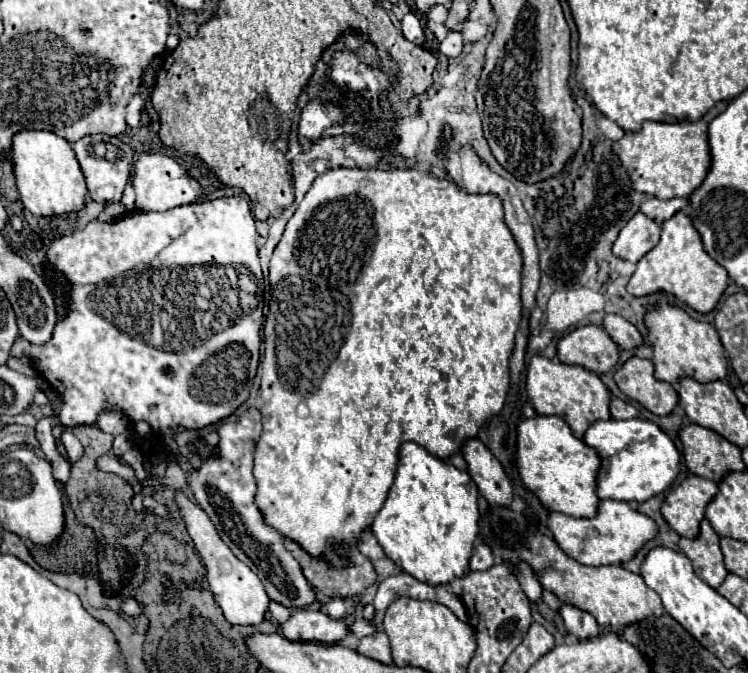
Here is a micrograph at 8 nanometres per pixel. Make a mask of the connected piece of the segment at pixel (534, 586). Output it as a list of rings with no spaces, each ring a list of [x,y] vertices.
[[[518,565],[516,575],[518,575],[522,591],[528,595],[528,599],[538,601],[542,597],[542,587],[538,585],[538,579],[534,577],[534,573],[530,573],[530,565]]]

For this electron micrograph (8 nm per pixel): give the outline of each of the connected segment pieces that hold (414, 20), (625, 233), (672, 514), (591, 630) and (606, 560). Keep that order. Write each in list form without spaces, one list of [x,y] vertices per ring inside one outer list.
[[[414,13],[404,15],[404,19],[400,21],[400,25],[402,25],[402,35],[410,43],[416,43],[416,45],[422,45],[424,43],[424,29],[420,25],[420,19]]]
[[[640,211],[620,231],[612,253],[624,261],[638,263],[660,241],[660,227]]]
[[[688,475],[678,487],[674,487],[662,503],[662,515],[668,525],[680,535],[694,539],[700,533],[700,521],[704,519],[706,505],[718,495],[714,481]]]
[[[560,605],[558,613],[564,621],[566,631],[578,639],[590,639],[600,633],[594,617],[590,617],[590,613],[582,613],[582,609],[574,609],[574,605]]]
[[[600,501],[598,515],[594,519],[576,519],[564,513],[550,513],[548,527],[558,545],[582,565],[622,565],[660,531],[654,519],[632,509],[626,501]]]

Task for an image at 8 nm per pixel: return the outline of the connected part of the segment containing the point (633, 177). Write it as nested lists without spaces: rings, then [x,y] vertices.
[[[726,101],[716,103],[698,121],[684,123],[644,121],[640,131],[628,131],[620,141],[616,141],[612,149],[622,161],[622,167],[626,169],[634,189],[658,199],[688,197],[694,189],[698,189],[702,177],[706,177],[710,167],[710,151],[706,149],[706,125],[718,113],[722,113],[726,105],[728,105]]]

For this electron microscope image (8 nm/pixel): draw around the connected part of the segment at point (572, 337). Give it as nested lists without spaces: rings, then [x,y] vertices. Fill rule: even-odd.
[[[584,325],[558,341],[558,359],[566,365],[580,365],[588,371],[608,373],[620,357],[618,345],[598,325]]]

